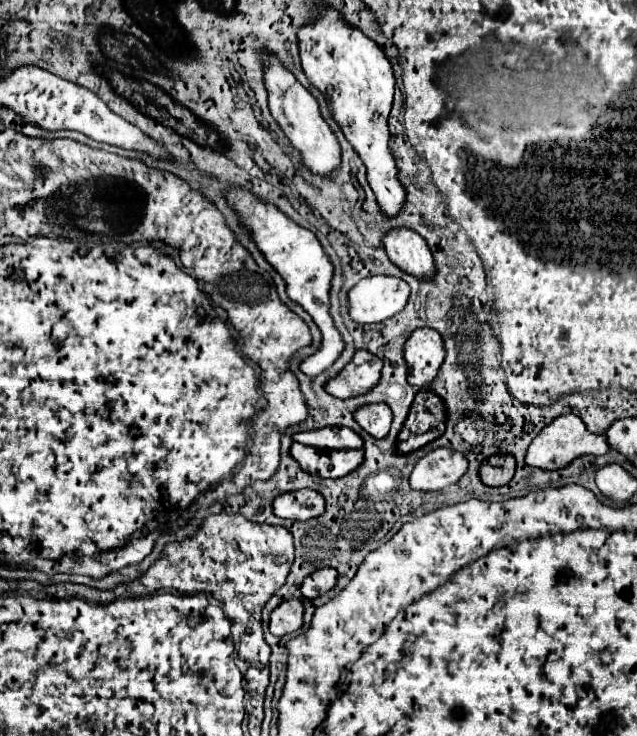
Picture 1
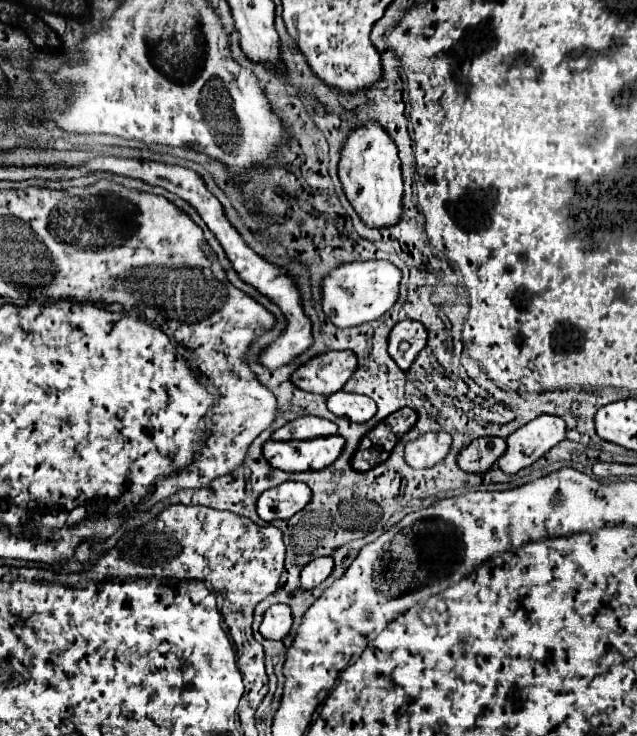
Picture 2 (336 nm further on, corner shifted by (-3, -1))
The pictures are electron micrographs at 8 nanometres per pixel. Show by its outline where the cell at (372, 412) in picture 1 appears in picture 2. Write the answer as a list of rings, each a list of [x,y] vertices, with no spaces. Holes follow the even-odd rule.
[[[336,392],[328,396],[328,410],[334,412],[338,418],[346,418],[352,422],[368,422],[376,414],[376,404],[372,398],[362,394],[348,394],[348,392]]]

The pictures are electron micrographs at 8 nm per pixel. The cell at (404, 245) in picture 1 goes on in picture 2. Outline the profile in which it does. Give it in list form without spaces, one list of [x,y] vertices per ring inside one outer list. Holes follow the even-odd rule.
[[[378,124],[358,126],[346,140],[342,148],[342,158],[338,166],[338,176],[344,186],[348,202],[354,206],[358,216],[368,228],[392,228],[402,220],[402,172],[398,148],[390,136]]]

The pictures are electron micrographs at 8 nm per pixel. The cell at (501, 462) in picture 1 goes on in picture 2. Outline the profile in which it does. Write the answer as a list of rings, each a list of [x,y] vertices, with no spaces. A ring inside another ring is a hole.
[[[496,436],[480,438],[468,444],[464,452],[460,452],[458,464],[468,474],[482,474],[482,472],[488,472],[504,452],[506,452],[504,438],[496,438]]]

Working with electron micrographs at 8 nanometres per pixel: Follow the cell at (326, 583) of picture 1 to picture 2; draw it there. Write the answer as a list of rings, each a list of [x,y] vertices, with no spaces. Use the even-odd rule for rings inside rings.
[[[316,558],[316,560],[312,560],[312,562],[302,570],[302,574],[300,574],[302,588],[304,588],[304,590],[316,588],[318,584],[322,584],[322,582],[332,574],[332,568],[334,568],[332,558]]]

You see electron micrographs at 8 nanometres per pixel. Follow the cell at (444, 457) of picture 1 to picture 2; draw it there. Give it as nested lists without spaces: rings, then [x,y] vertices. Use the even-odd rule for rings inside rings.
[[[444,430],[428,432],[418,440],[406,444],[404,458],[412,468],[432,468],[448,456],[450,446],[452,446],[452,436],[448,432]]]

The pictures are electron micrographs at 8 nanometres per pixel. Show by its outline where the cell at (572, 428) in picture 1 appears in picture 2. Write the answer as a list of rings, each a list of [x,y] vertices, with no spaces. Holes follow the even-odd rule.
[[[542,414],[508,436],[508,448],[498,460],[506,474],[516,474],[532,466],[548,450],[566,438],[566,424],[560,416]]]

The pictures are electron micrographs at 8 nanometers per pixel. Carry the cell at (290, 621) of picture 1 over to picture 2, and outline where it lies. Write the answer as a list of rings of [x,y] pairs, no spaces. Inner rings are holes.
[[[286,604],[270,606],[264,612],[264,620],[260,624],[260,634],[270,640],[282,640],[292,628],[292,612]]]

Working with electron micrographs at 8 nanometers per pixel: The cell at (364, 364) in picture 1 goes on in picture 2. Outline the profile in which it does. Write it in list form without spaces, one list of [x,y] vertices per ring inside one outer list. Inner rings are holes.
[[[350,350],[326,352],[300,366],[292,374],[292,382],[302,390],[330,396],[342,390],[342,386],[356,372],[356,368],[358,358]]]

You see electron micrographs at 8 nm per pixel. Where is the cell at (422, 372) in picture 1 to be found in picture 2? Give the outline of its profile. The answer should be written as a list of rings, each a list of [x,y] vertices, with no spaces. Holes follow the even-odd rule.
[[[402,320],[390,332],[388,352],[402,370],[408,370],[416,356],[420,354],[420,350],[426,346],[426,340],[428,332],[420,322]]]

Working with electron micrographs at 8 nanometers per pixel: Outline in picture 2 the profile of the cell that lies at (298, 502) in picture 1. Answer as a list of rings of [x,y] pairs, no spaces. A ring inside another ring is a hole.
[[[282,482],[270,490],[266,490],[258,498],[258,516],[266,522],[272,520],[288,520],[296,512],[304,510],[310,502],[312,492],[304,482]]]

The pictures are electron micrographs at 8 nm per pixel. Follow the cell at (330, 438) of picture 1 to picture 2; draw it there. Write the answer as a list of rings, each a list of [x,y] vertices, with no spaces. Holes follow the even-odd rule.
[[[302,416],[278,428],[272,434],[272,438],[274,440],[312,440],[320,436],[332,436],[336,432],[338,432],[338,426],[330,420],[324,420],[318,416]]]

